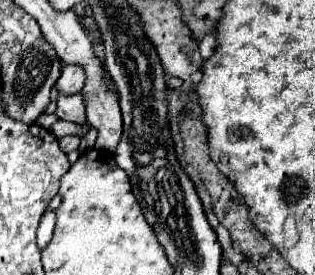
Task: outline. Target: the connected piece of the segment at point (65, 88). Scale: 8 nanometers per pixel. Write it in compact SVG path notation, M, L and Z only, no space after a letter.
M68 64L62 68L62 74L56 82L56 88L64 94L72 94L72 92L80 92L84 88L84 68L76 66L76 64Z

